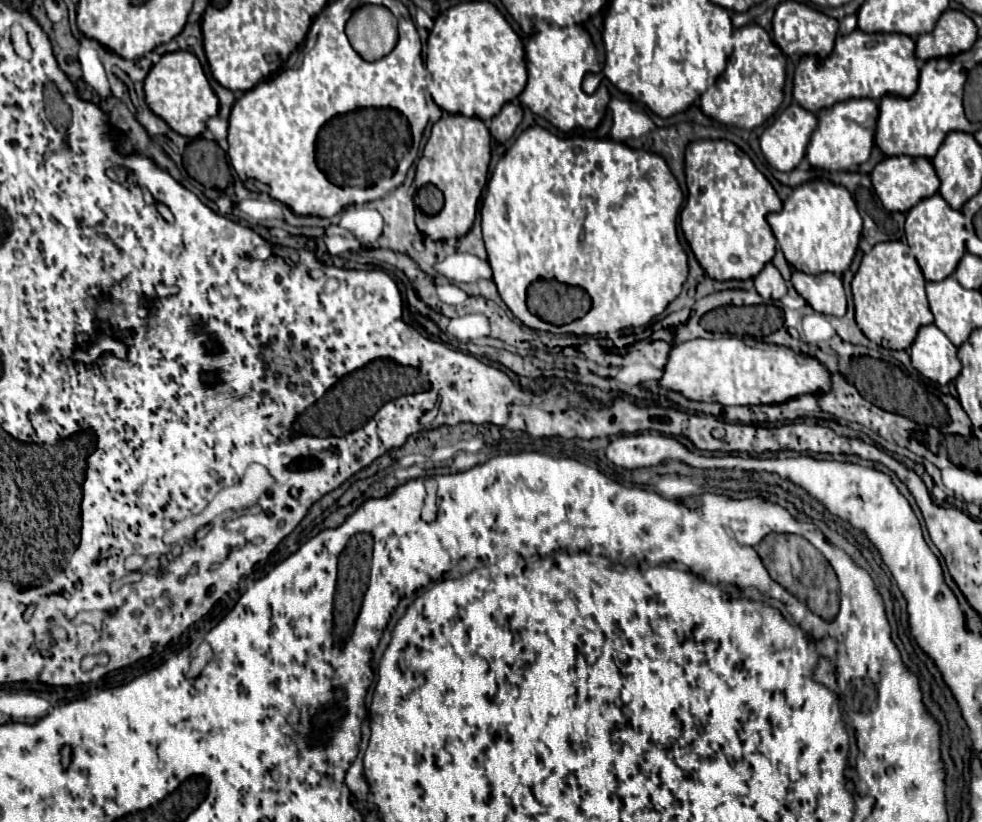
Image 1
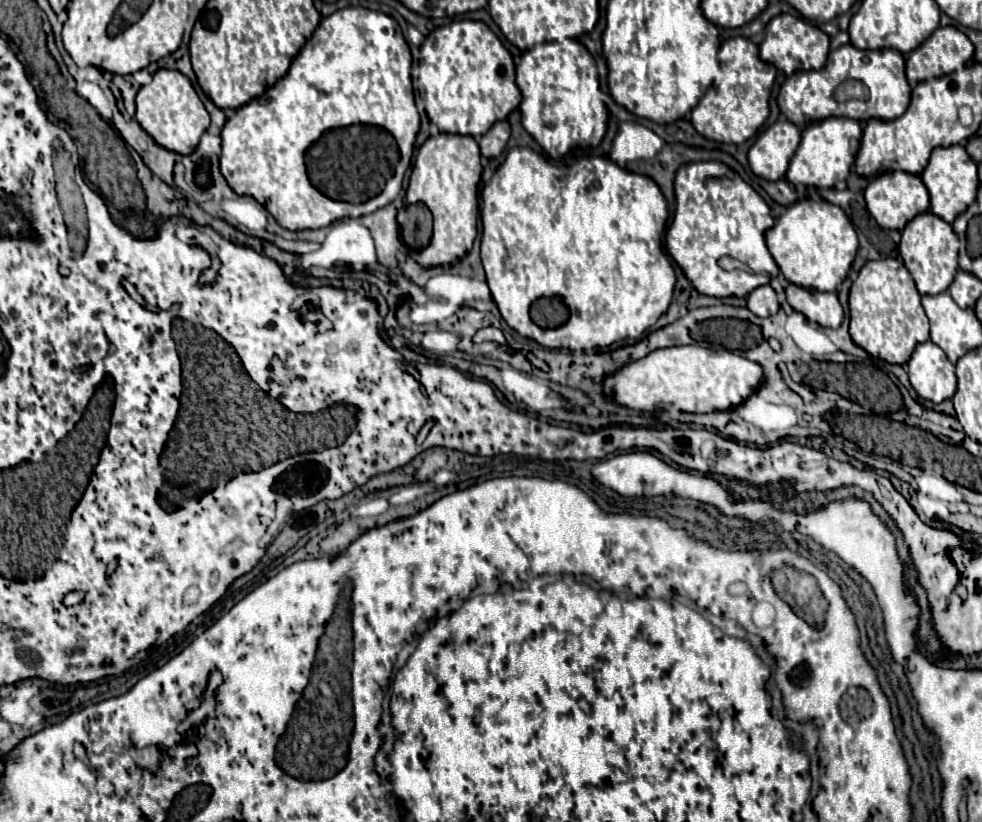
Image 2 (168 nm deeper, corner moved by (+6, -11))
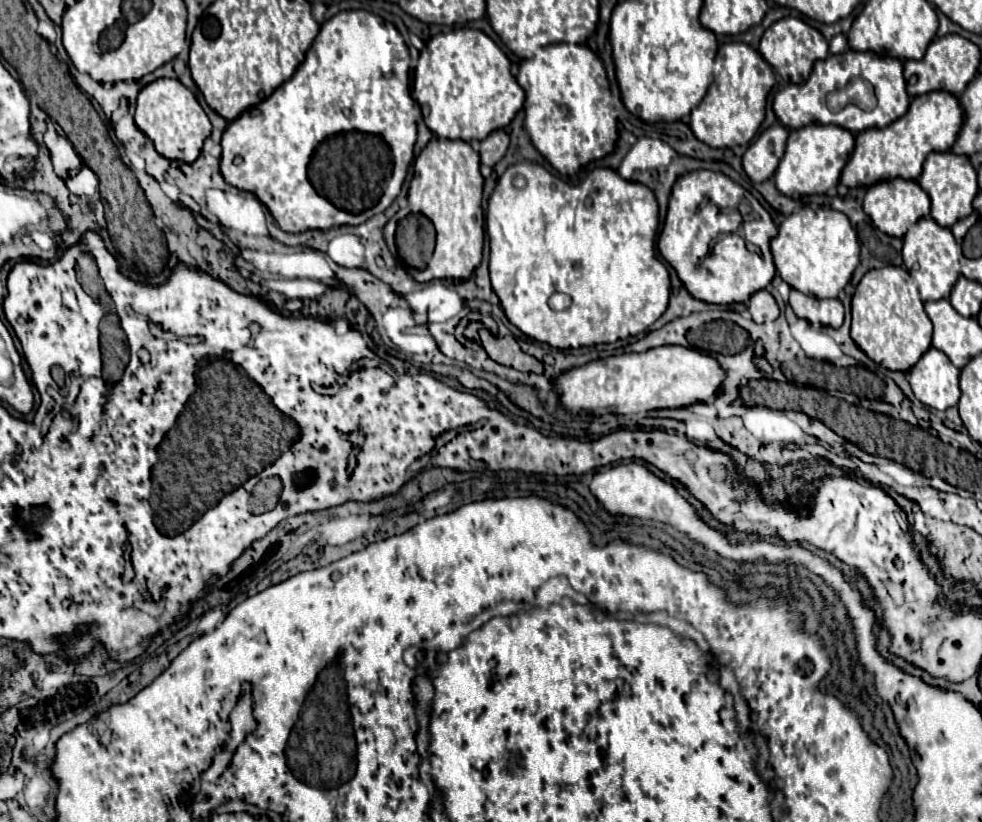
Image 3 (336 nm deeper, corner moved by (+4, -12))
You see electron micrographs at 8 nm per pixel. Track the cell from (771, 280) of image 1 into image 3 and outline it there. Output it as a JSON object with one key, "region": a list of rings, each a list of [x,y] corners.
{"region":[[[767,289],[757,291],[749,301],[747,301],[747,309],[753,317],[755,323],[765,323],[765,321],[775,321],[779,317],[779,307],[773,299],[773,295]]]}

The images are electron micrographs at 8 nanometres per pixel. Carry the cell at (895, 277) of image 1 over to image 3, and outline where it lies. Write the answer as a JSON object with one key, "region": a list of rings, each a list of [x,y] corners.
{"region":[[[903,267],[871,269],[857,285],[851,301],[851,339],[875,363],[891,371],[909,371],[931,347],[933,325],[923,309],[917,285]]]}

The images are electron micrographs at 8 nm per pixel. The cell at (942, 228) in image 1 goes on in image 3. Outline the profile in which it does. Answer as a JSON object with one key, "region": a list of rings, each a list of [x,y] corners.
{"region":[[[923,217],[903,237],[901,253],[903,264],[907,267],[909,275],[915,279],[923,301],[939,301],[939,299],[947,299],[951,295],[951,289],[959,277],[961,247],[957,245],[949,227],[937,225],[931,217]]]}

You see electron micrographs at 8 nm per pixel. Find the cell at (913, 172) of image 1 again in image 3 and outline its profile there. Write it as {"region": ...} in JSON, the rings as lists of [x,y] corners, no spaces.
{"region":[[[891,179],[891,181],[881,181],[873,187],[867,189],[865,201],[863,201],[863,211],[871,217],[873,225],[881,229],[883,233],[891,237],[903,237],[915,221],[923,219],[929,215],[929,195],[917,185],[917,181],[905,181],[905,179]]]}

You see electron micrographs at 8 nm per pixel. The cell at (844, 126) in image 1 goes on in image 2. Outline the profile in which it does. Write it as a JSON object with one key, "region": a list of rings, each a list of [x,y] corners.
{"region":[[[827,118],[827,120],[811,124],[801,134],[801,144],[795,156],[791,158],[785,180],[789,184],[833,188],[835,182],[845,180],[851,174],[857,150],[861,146],[861,136],[863,136],[861,122],[851,118]]]}

